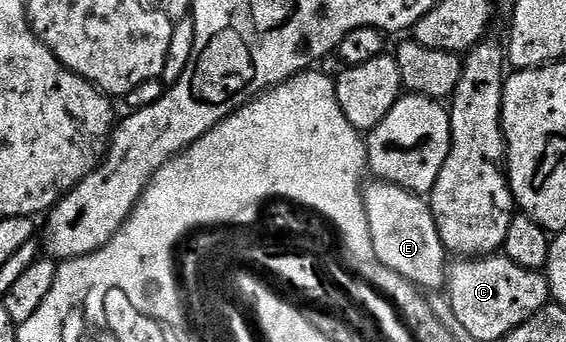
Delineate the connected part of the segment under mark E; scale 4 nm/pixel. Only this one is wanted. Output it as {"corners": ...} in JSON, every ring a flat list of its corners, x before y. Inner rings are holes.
{"corners":[[371,181,366,184,363,204,369,233,373,237,375,258,424,292,442,292,447,282,449,252,437,233,428,200,392,183]]}

